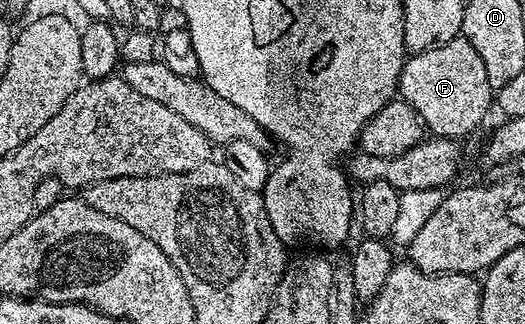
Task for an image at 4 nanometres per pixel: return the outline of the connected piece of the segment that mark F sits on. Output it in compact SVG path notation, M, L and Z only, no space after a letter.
M462 37L437 49L410 56L401 69L397 95L415 110L432 136L456 141L477 130L487 110L493 107L493 88L489 85L485 64L477 49Z

